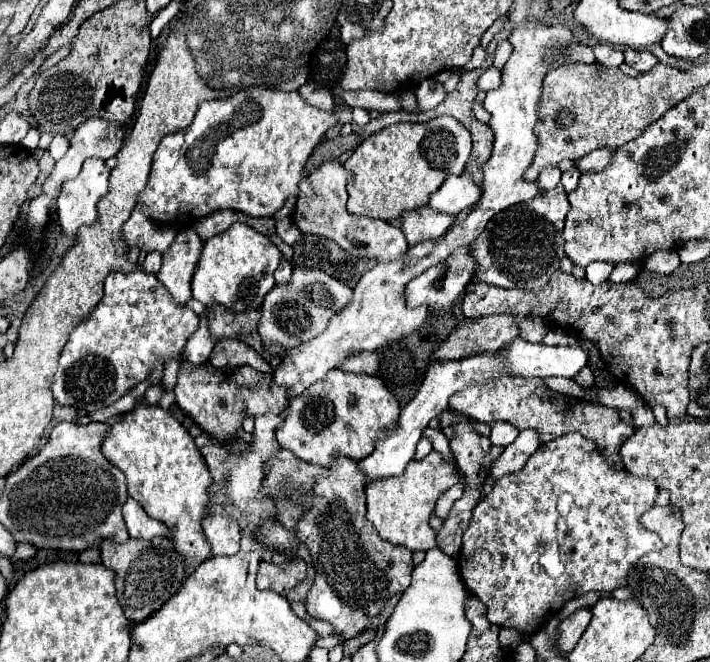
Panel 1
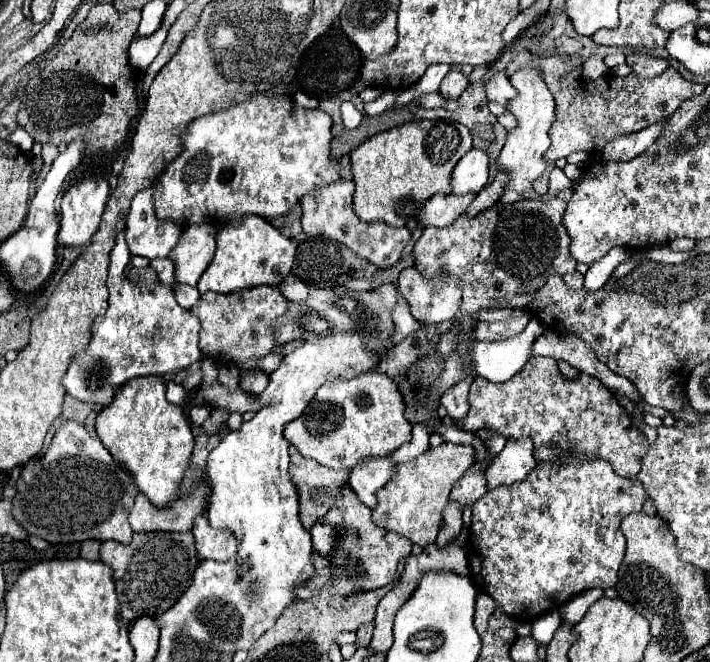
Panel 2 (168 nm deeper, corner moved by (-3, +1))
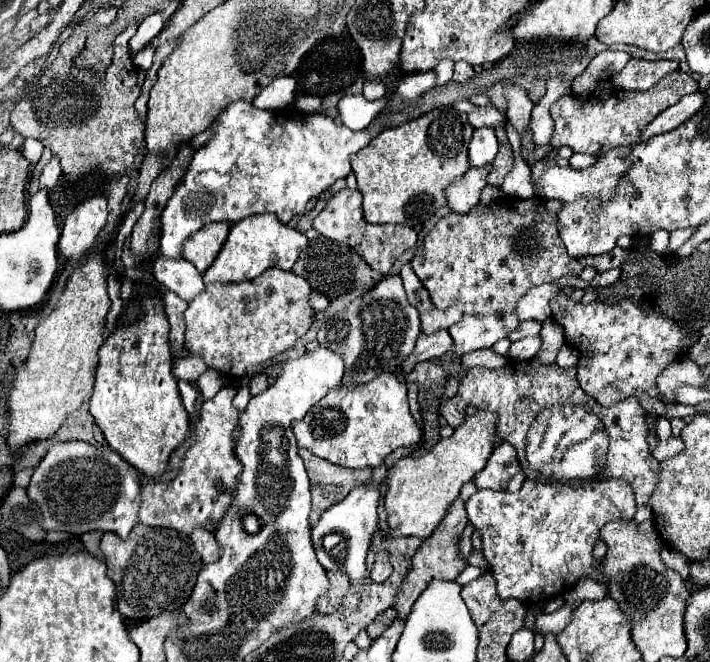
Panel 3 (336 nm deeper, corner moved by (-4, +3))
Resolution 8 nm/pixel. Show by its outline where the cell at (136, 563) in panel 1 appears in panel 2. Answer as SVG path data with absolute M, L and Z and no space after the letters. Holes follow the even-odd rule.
M139 532L139 534L133 534L131 544L119 544L115 540L101 542L99 554L101 554L101 562L105 562L113 570L113 582L115 582L119 606L121 606L119 612L121 612L121 618L127 622L133 622L141 616L155 618L159 610L161 614L169 610L181 598L181 594L191 586L193 572L197 568L197 554L195 554L191 532L185 532L185 534L181 532Z

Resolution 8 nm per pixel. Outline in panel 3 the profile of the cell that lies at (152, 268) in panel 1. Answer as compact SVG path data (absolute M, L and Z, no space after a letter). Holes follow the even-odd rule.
M156 256L152 260L154 278L182 300L190 302L204 290L202 274L188 260L170 260L168 256Z

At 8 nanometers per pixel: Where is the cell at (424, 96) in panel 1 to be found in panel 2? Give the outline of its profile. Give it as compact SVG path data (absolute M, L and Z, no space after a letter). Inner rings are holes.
M453 66L453 68L449 70L449 74L445 76L445 80L441 82L439 94L445 96L447 100L451 100L451 98L459 98L467 86L469 86L467 76L459 70L459 66Z

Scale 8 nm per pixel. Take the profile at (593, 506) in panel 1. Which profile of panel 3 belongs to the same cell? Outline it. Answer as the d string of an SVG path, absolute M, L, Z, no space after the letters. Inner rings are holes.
M608 478L608 480L586 480L586 482L532 482L526 480L522 484L522 488L518 492L494 492L494 490L478 490L468 502L466 502L466 512L468 512L468 520L474 524L476 530L480 530L482 534L482 554L490 566L492 576L498 582L498 594L502 600L510 600L516 598L526 606L536 606L544 600L556 598L560 594L564 594L566 590L570 590L572 586L576 586L582 578L592 578L596 582L608 582L608 576L602 572L602 560L594 558L594 546L600 540L600 530L606 522L616 520L616 518L628 518L628 514L636 514L636 500L634 500L634 490L630 488L630 484L626 486L624 480L618 478Z

